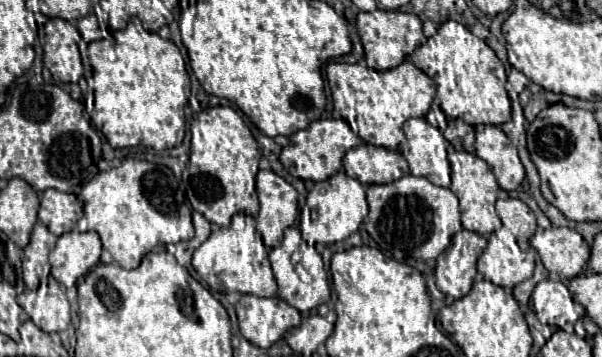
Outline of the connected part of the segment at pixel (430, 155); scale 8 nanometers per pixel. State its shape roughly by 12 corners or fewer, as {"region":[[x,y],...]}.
{"region":[[427,119],[403,123],[411,175],[449,187],[447,139]]}

